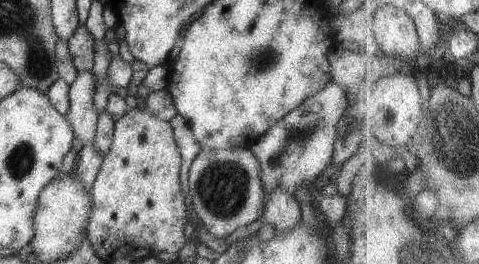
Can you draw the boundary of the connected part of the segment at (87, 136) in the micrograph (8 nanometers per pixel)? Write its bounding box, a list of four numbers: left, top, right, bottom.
[63,70,98,143]

